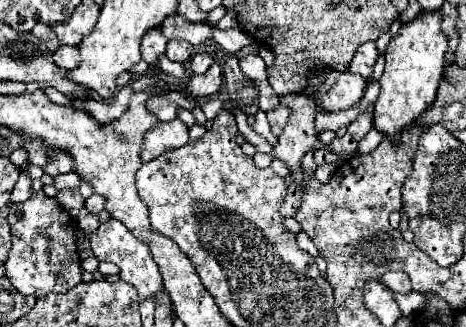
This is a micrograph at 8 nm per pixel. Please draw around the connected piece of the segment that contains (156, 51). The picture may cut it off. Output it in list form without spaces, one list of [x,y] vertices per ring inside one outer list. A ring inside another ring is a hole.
[[[160,29],[148,31],[142,41],[142,61],[146,61],[150,67],[154,67],[158,63],[158,57],[162,57],[166,51],[166,43],[168,43],[168,39],[162,35]]]

